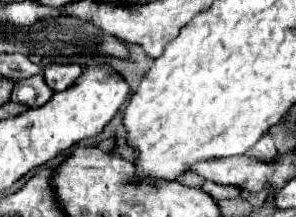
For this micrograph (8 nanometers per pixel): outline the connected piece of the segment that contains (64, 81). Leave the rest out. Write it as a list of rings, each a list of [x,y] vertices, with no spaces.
[[[51,63],[45,67],[43,77],[47,81],[47,85],[53,91],[63,91],[67,89],[79,75],[83,73],[83,67],[77,63],[69,63],[69,65],[59,65],[59,63]]]

